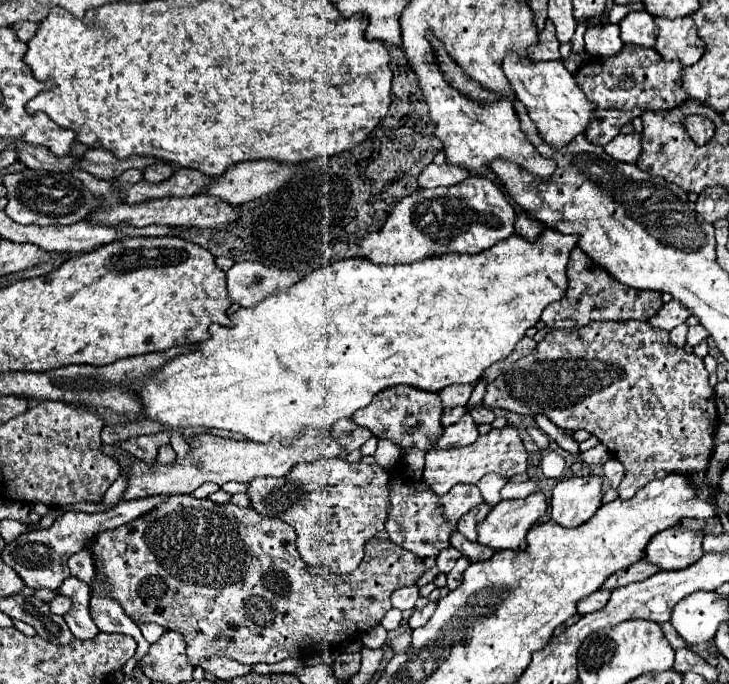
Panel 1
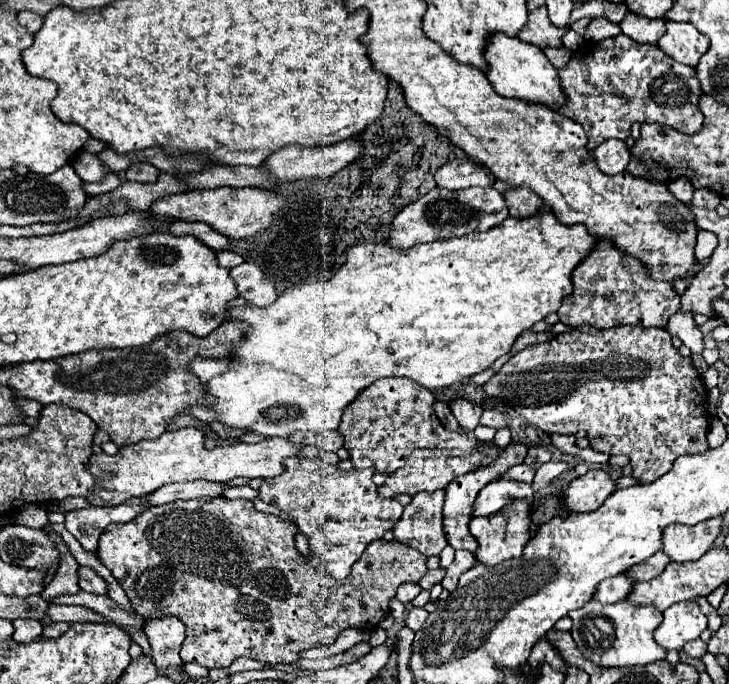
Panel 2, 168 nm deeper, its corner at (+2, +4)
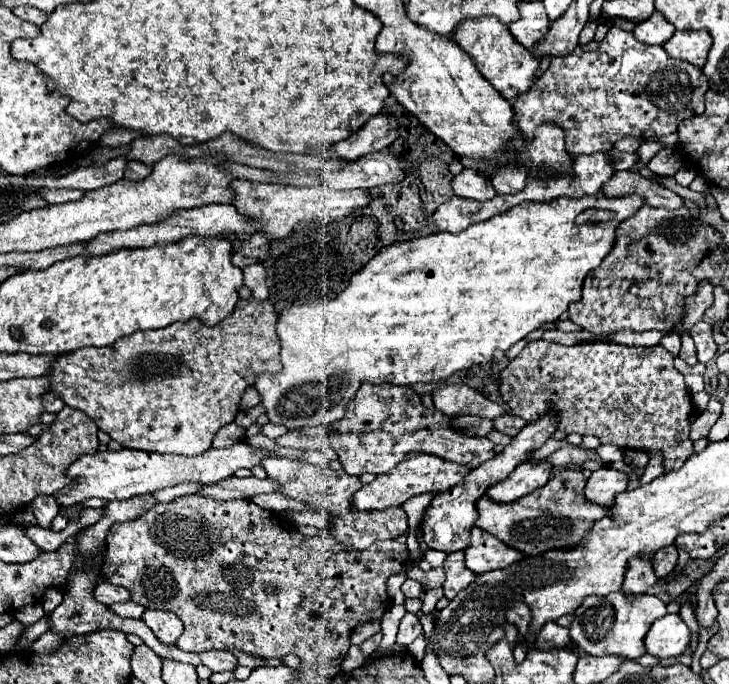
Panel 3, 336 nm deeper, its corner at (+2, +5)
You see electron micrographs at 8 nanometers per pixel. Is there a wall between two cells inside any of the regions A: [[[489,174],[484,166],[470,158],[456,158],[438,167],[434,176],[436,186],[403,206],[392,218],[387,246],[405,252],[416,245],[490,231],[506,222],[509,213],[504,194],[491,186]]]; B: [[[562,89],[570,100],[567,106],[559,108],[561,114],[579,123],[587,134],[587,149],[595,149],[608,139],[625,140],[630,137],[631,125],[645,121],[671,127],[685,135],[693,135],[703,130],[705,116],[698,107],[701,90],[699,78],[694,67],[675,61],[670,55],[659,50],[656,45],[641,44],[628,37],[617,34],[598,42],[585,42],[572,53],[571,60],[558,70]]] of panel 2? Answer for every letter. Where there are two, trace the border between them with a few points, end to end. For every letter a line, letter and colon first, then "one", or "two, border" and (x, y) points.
A: two, border (436, 186), (450, 189), (473, 185), (490, 186)
B: one

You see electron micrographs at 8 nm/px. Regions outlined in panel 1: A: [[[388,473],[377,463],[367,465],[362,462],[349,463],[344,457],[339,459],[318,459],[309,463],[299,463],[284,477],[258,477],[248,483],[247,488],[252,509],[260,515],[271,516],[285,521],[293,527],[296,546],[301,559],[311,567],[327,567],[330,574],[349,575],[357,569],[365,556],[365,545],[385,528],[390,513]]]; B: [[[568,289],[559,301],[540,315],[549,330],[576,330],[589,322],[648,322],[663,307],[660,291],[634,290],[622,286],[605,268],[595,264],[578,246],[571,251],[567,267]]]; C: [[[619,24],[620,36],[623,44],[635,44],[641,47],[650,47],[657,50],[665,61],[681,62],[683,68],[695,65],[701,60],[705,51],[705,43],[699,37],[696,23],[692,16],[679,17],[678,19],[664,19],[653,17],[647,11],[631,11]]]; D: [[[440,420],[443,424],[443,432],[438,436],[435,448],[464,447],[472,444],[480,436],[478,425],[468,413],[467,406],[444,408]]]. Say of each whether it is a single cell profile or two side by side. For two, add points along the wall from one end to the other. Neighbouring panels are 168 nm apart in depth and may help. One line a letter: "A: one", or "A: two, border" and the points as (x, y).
A: one
B: one
C: two, border (654, 18), (657, 26), (654, 47)
D: two, border (467, 412), (454, 423), (443, 428)

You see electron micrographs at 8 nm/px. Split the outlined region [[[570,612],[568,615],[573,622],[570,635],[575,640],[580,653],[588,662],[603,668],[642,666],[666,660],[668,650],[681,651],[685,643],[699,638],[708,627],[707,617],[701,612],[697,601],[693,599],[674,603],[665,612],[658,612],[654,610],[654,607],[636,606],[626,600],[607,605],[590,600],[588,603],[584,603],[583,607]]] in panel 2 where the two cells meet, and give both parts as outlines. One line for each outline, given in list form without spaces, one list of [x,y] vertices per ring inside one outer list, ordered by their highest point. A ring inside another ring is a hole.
[[[693,599],[674,603],[662,614],[663,622],[655,629],[654,639],[665,650],[681,651],[685,643],[699,638],[708,627],[707,617]]]
[[[590,600],[583,607],[570,612],[568,615],[573,622],[570,635],[583,658],[595,666],[634,667],[666,660],[668,650],[654,639],[655,629],[661,625],[664,617],[654,607],[636,606],[626,600],[607,605]]]

